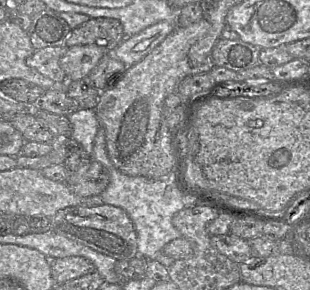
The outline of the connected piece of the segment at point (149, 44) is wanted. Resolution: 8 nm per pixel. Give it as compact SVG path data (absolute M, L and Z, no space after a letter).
M158 22L131 37L126 37L112 53L126 67L131 67L154 50L175 29L175 22Z

